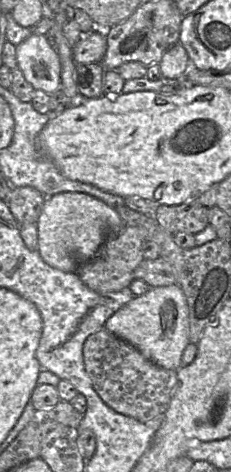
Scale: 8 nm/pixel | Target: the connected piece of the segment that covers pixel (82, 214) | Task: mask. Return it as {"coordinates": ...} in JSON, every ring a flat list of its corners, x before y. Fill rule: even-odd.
{"coordinates":[[66,192,47,197,36,223,38,248,41,258,53,268,67,273,76,273,78,267,91,260,105,241,126,227,114,208,103,201,84,193]]}

